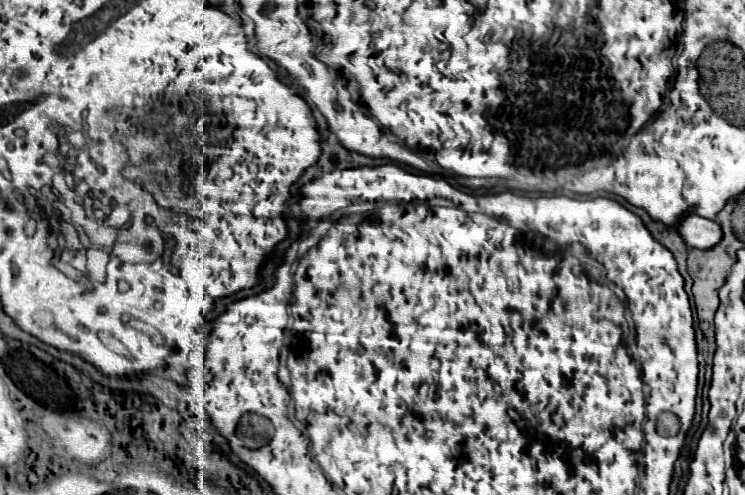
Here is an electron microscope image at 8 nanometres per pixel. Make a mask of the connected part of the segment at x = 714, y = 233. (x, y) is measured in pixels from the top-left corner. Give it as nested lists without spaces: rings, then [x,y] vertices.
[[[686,217],[686,221],[680,223],[680,235],[690,247],[696,249],[710,249],[724,237],[722,227],[716,221],[704,217]]]

